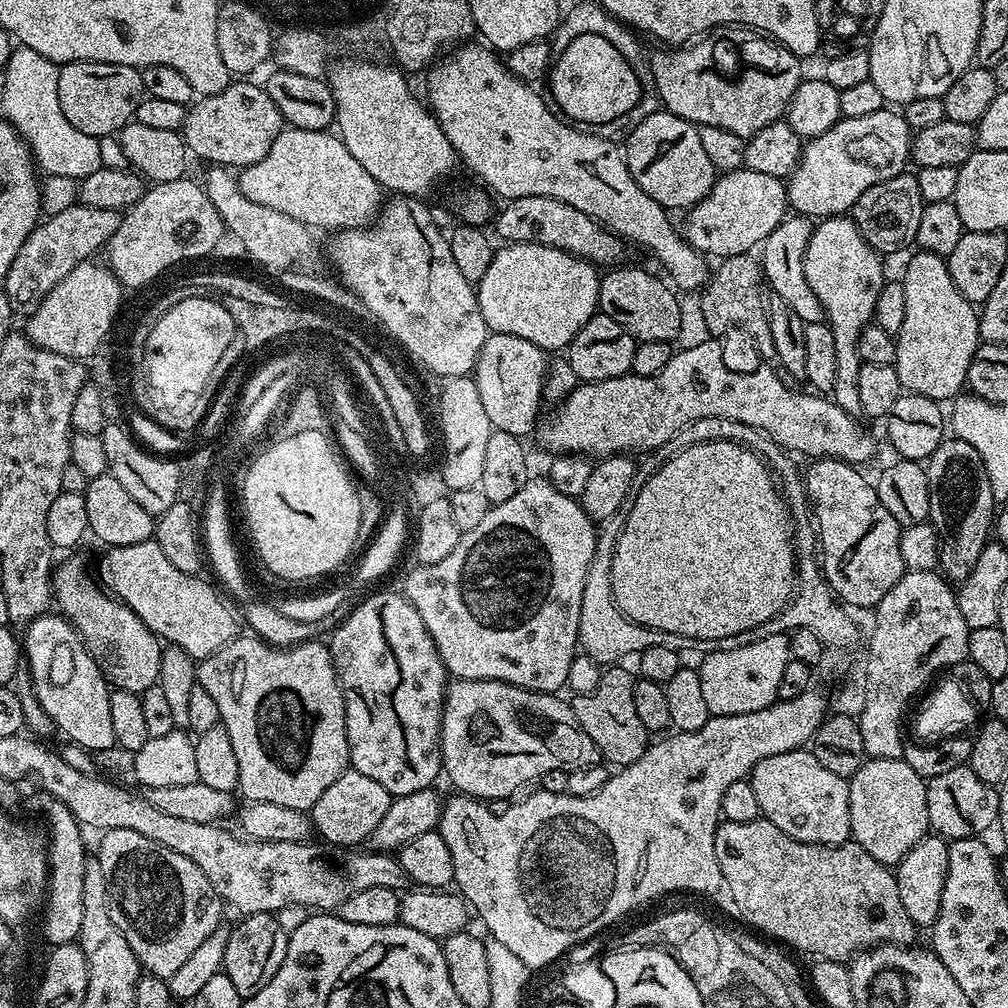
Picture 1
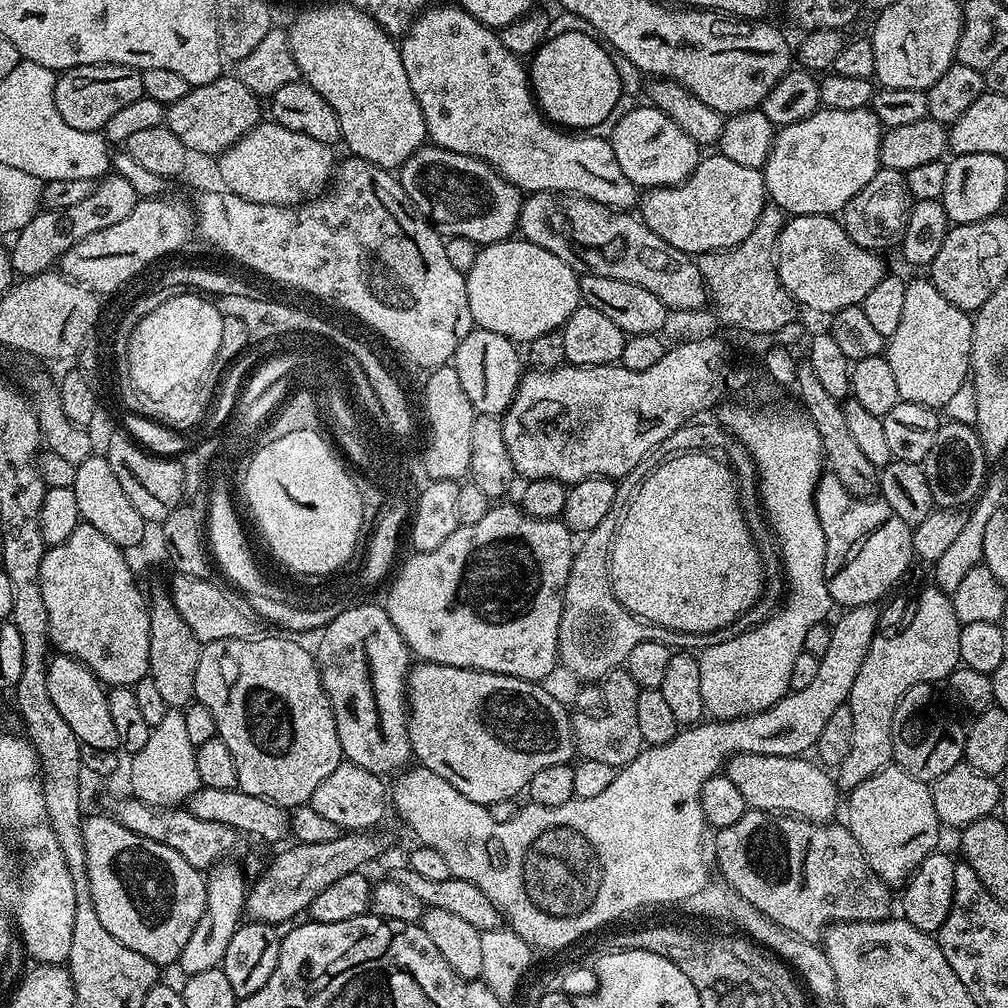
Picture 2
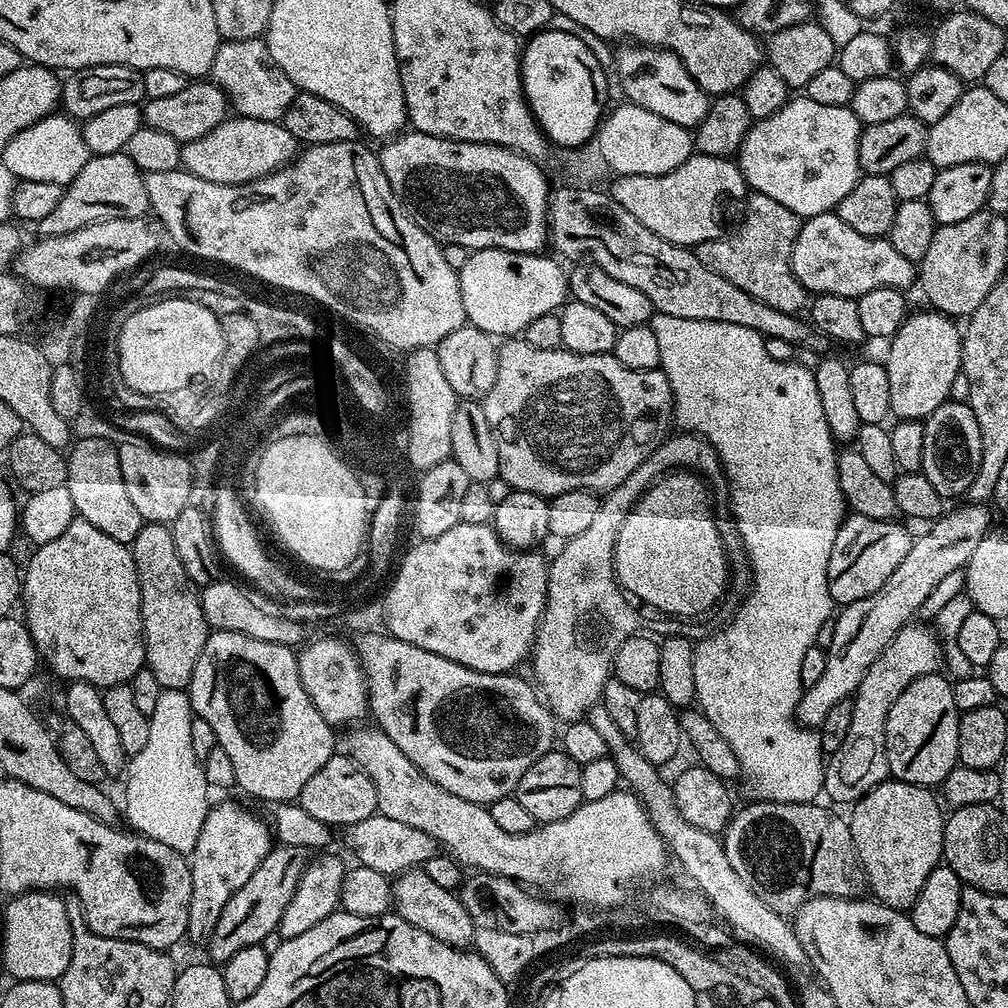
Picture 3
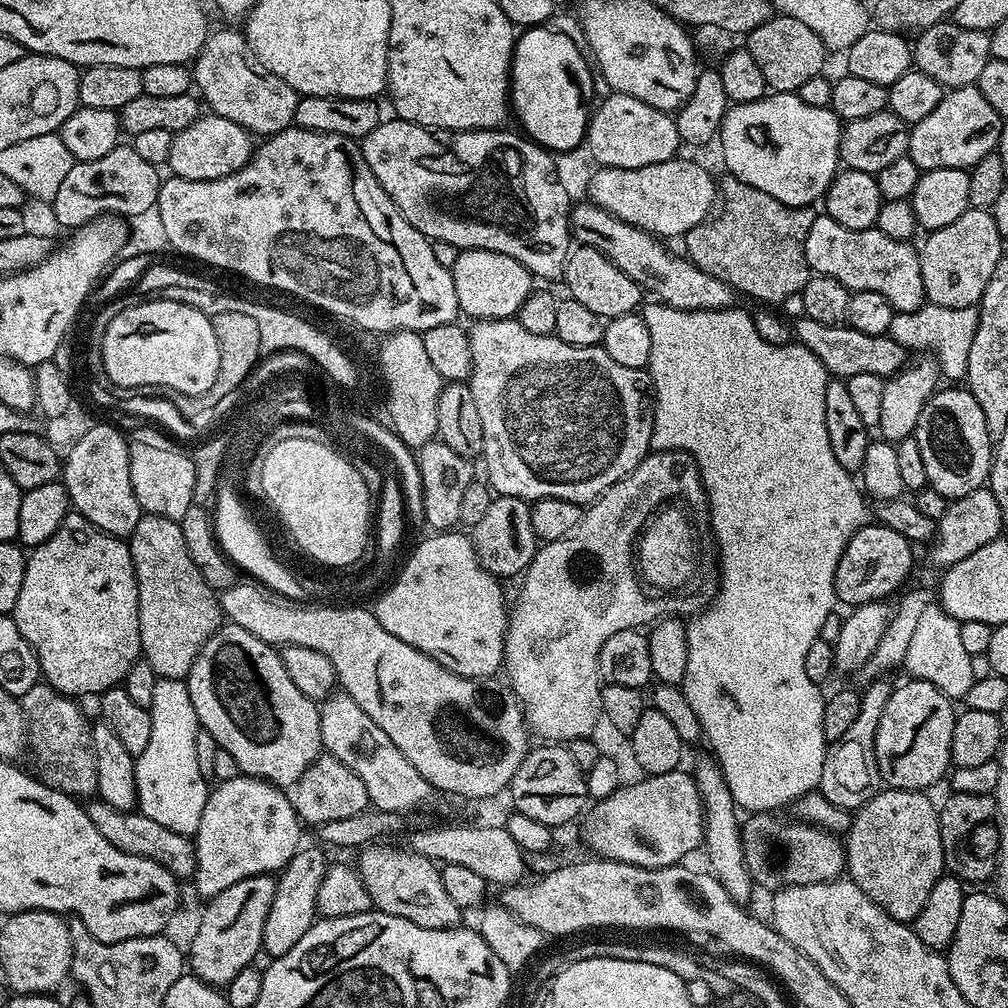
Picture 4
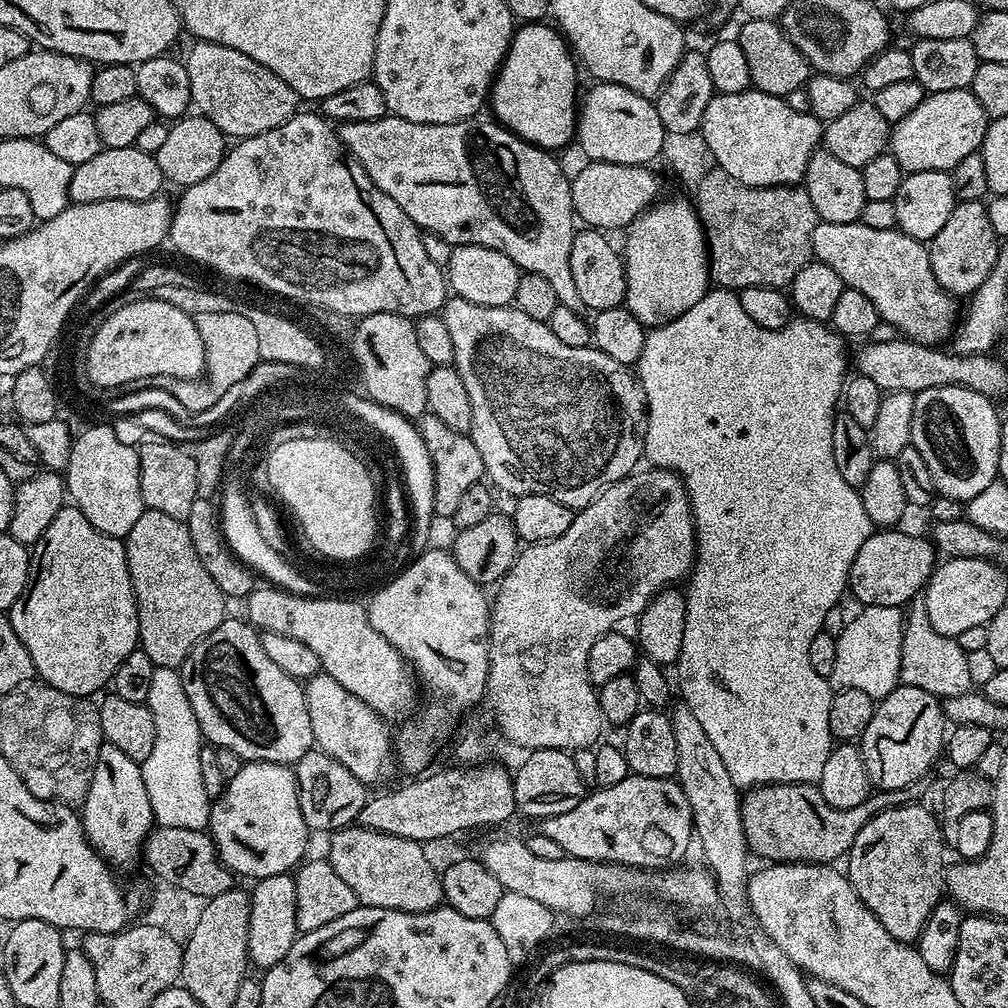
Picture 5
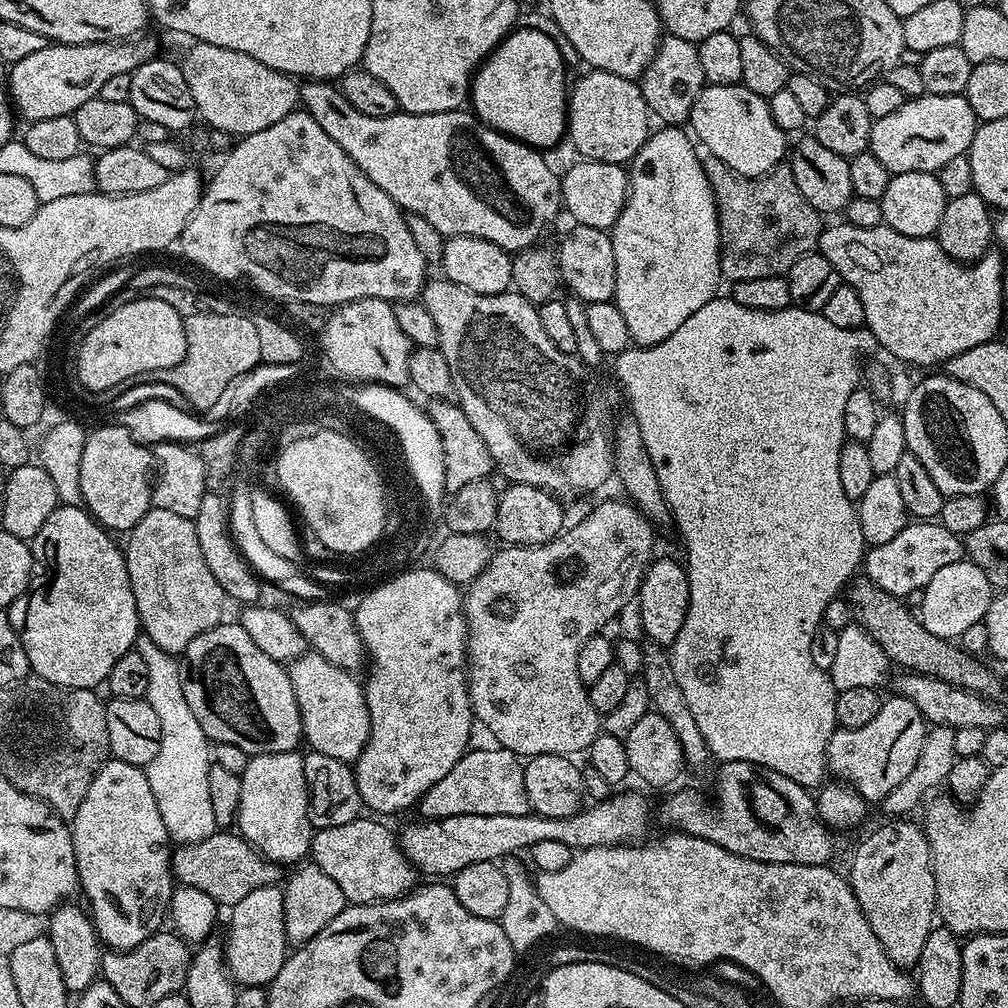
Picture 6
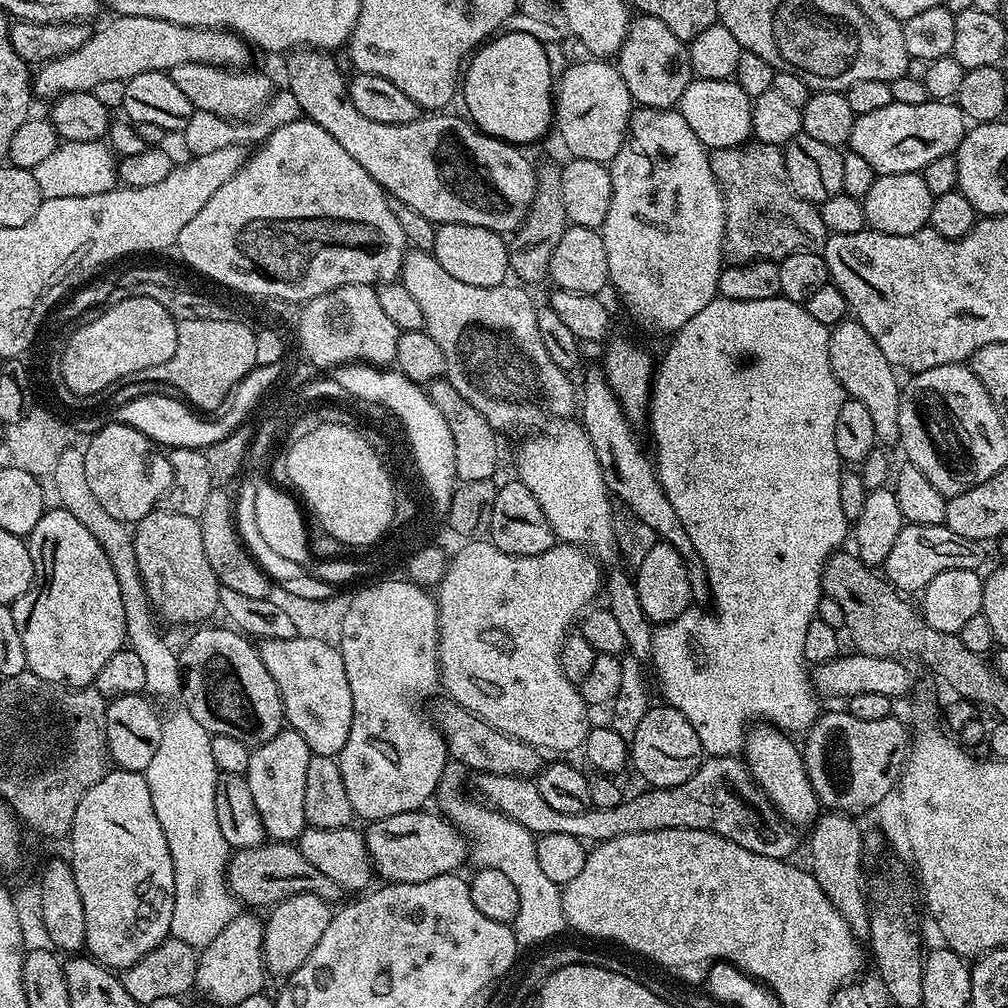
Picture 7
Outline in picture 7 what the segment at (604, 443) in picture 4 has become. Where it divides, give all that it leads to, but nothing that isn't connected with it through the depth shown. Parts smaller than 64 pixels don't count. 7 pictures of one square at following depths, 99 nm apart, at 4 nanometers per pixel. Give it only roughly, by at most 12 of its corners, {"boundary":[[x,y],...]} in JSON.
{"boundary":[[408,250],[399,283],[446,378],[497,433],[578,400],[537,305]]}

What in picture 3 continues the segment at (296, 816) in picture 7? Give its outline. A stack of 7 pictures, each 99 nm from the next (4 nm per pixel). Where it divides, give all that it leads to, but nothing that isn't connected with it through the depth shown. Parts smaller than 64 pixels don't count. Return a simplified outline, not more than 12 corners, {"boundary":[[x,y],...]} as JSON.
{"boundary":[[213,803],[190,849],[186,933],[203,945],[273,847],[263,815]]}

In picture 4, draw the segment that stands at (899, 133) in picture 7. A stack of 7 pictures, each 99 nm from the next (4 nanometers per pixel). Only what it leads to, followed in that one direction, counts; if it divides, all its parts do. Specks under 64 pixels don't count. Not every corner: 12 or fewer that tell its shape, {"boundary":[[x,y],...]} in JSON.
{"boundary":[[975,84],[945,91],[911,125],[923,171],[993,155],[1002,117]]}

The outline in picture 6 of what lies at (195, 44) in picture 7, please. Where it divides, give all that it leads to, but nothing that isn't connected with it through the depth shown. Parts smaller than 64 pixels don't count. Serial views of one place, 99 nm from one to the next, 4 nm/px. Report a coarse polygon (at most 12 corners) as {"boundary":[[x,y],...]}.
{"boundary":[[145,38],[61,44],[11,65],[13,109],[73,115],[114,74],[157,55]]}

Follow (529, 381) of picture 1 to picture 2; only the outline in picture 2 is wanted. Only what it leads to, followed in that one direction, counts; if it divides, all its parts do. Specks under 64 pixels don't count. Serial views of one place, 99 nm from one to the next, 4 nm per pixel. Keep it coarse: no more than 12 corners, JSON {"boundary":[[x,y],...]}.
{"boundary":[[473,327],[454,369],[479,415],[500,418],[522,375],[513,341]]}

